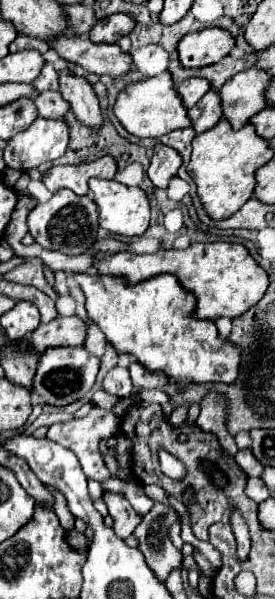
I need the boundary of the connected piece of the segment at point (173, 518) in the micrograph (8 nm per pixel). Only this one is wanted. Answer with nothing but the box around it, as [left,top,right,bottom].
[133,503,183,579]

